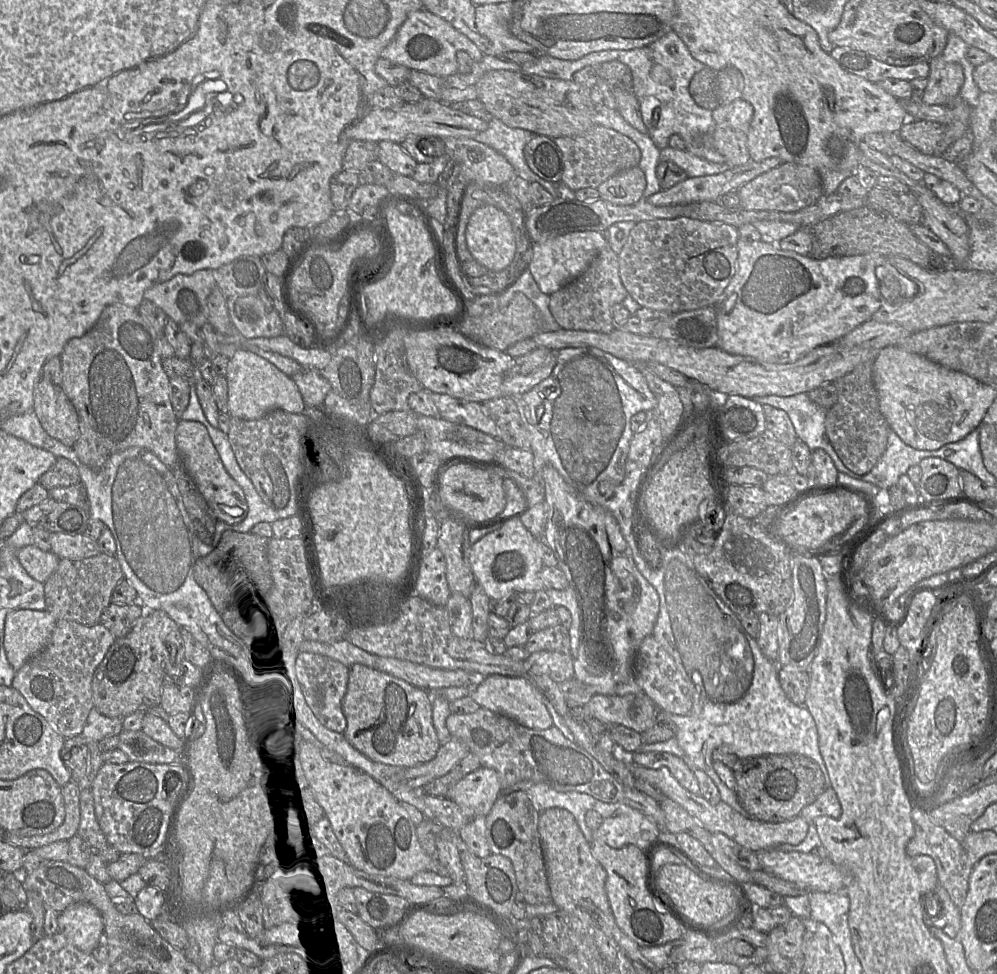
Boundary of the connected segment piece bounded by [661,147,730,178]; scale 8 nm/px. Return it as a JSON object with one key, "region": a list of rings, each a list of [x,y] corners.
{"region":[[[667,147],[661,150],[661,160],[673,162],[682,168],[688,177],[701,177],[723,173],[730,168],[727,163],[714,163],[685,150]]]}

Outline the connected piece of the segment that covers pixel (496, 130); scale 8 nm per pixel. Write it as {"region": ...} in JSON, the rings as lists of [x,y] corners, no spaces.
{"region":[[[493,118],[488,122],[488,128],[480,132],[475,140],[503,155],[514,168],[517,177],[521,177],[529,183],[540,184],[556,199],[558,193],[553,183],[534,174],[524,157],[526,144],[536,135],[528,130],[508,127],[502,121]]]}

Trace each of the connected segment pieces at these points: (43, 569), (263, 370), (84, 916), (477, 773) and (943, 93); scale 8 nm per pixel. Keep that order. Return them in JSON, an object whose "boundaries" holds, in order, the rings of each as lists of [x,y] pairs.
{"boundaries":[[[[33,545],[21,548],[17,556],[24,570],[42,584],[57,570],[60,562],[53,552],[42,551]]],[[[237,349],[230,358],[226,378],[230,416],[257,420],[275,410],[293,414],[306,413],[306,405],[292,377],[253,352]]],[[[78,902],[59,913],[58,932],[80,951],[92,953],[103,939],[104,922],[96,907]]],[[[480,767],[449,788],[447,797],[461,807],[469,817],[487,816],[502,793],[498,773],[493,768]]],[[[941,56],[933,58],[929,65],[928,85],[920,101],[928,105],[950,104],[957,98],[964,83],[962,66],[947,62]]]]}

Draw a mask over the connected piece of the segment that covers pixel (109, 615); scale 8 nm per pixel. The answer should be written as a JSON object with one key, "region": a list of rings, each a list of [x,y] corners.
{"region":[[[111,603],[102,613],[100,624],[107,628],[117,638],[125,637],[143,615],[140,603],[114,604]]]}

